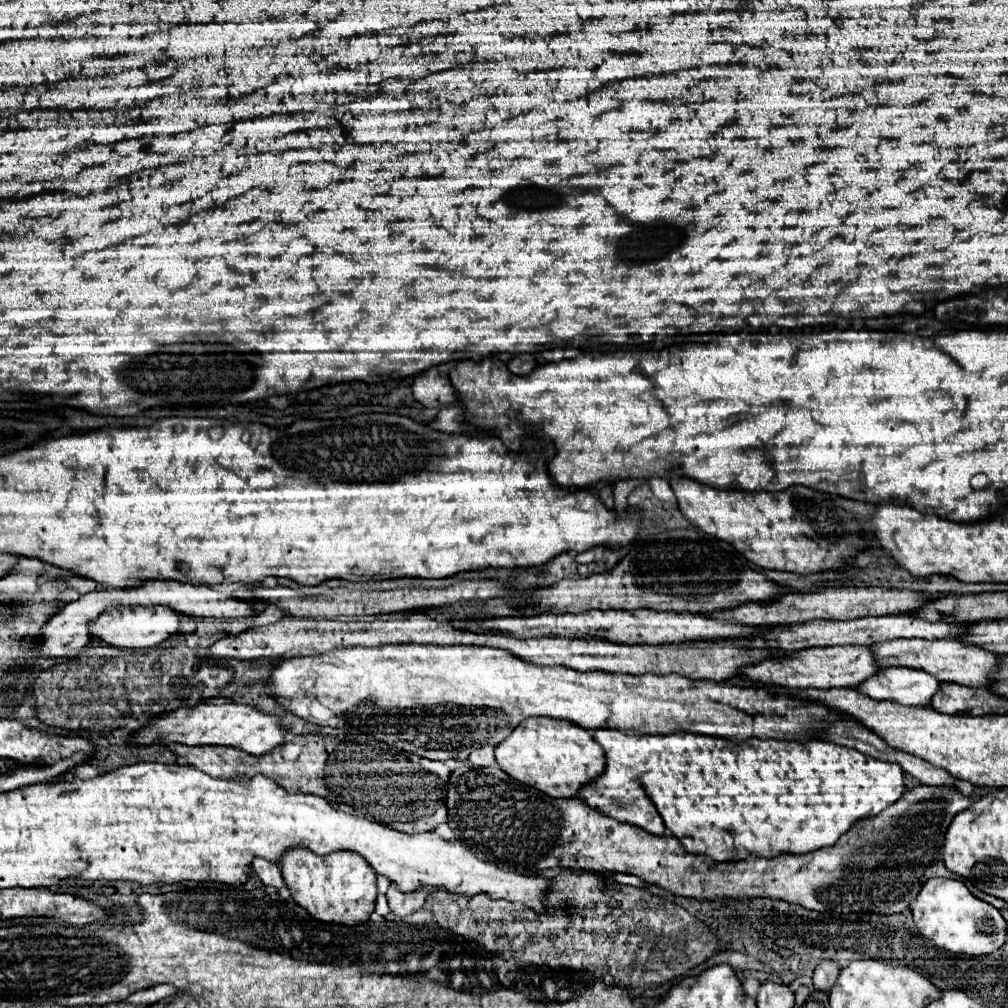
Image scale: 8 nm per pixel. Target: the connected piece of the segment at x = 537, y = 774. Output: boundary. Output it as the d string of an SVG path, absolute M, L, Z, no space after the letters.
M539 718L537 730L517 726L501 744L495 746L495 760L499 768L511 778L533 786L553 798L577 796L579 788L591 782L605 768L603 748L585 728L569 720L553 718Z

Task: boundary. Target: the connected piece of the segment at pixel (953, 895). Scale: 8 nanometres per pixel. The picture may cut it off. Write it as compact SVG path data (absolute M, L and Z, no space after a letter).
M931 878L921 888L913 906L913 922L917 930L933 940L937 948L945 948L955 954L985 956L1003 946L1007 934L1007 922L991 904L975 898L961 880L951 878Z

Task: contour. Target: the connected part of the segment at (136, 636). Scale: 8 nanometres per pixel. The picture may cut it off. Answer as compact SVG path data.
M155 606L155 608L111 608L103 612L93 624L91 634L117 648L153 648L163 640L173 636L179 630L181 616L171 608Z

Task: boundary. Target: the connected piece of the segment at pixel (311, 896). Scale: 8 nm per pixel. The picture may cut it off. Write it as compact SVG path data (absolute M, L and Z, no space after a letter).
M295 846L281 856L279 868L293 900L299 906L307 908L315 920L333 924L359 924L367 920L375 908L377 874L357 852L337 850L327 856L319 856L309 848Z

